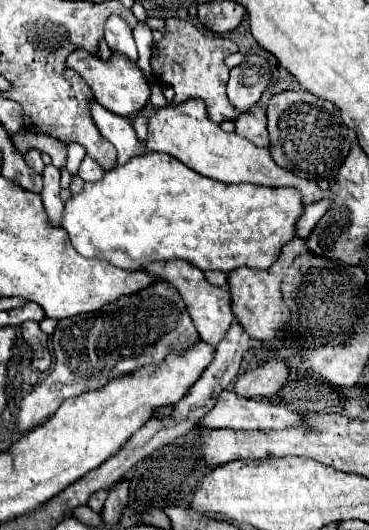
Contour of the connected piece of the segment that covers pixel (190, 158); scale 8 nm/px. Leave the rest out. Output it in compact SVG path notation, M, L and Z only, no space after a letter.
M187 99L185 103L169 103L167 107L155 107L147 121L147 149L149 151L163 151L181 163L185 163L189 169L227 183L257 183L257 185L277 185L277 187L295 187L303 203L309 205L313 201L319 201L323 197L329 197L329 191L323 191L315 181L301 179L293 175L291 171L279 169L275 161L269 155L269 149L259 149L253 143L247 143L247 139L239 137L237 133L223 131L217 123L211 123L207 119L207 109L201 99Z

